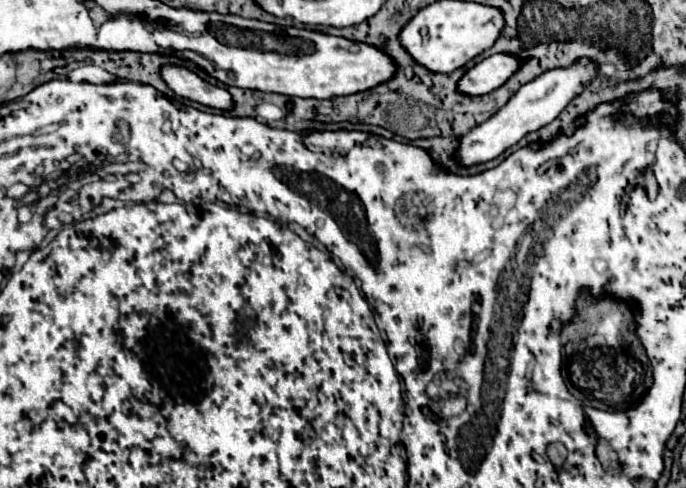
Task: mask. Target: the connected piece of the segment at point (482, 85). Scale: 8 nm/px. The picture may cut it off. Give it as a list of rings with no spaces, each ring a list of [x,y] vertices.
[[[493,54],[459,78],[457,92],[465,96],[489,94],[491,90],[499,88],[517,70],[517,66],[517,58],[511,58],[509,54]]]

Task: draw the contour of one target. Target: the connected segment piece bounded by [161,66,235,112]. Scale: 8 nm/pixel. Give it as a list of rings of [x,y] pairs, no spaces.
[[[163,66],[161,74],[167,86],[181,98],[189,98],[193,102],[199,102],[203,106],[217,108],[223,112],[229,112],[235,106],[233,96],[225,88],[209,84],[207,80],[199,78],[195,72],[189,72],[187,68]]]

